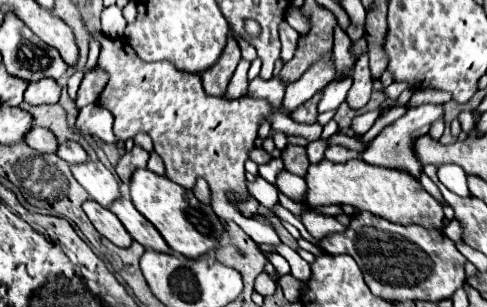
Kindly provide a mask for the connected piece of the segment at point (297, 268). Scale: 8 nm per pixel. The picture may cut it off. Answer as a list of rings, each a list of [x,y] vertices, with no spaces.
[[[280,244],[280,246],[276,248],[276,252],[282,254],[282,256],[288,260],[288,264],[290,264],[290,274],[292,274],[294,278],[298,278],[298,280],[302,280],[302,282],[308,282],[308,280],[310,280],[310,264],[308,264],[306,260],[302,260],[296,250],[292,250],[292,248],[286,246],[286,244]]]

